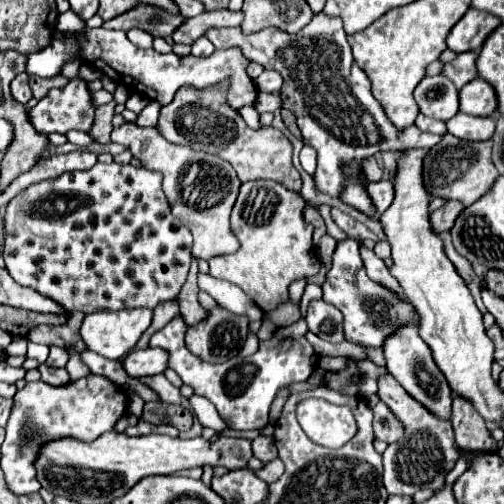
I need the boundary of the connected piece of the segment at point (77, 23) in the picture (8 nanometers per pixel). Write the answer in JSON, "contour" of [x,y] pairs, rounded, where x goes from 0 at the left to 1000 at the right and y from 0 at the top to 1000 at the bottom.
{"contour":[[[137,18],[133,26],[117,30],[113,58],[121,58],[121,62],[161,62],[161,58],[169,58],[169,42],[161,34],[153,34],[149,22]]]}

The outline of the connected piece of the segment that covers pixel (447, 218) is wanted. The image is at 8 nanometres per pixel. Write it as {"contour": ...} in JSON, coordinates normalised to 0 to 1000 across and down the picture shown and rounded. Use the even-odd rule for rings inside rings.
{"contour":[[[887,399],[871,419],[855,423],[855,450],[863,462],[879,462],[891,458],[907,435],[907,427],[919,419],[919,403],[911,399]]]}

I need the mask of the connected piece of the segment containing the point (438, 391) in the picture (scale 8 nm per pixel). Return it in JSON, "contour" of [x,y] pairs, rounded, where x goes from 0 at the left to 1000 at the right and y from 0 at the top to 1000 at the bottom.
{"contour":[[[827,637],[792,649],[768,677],[760,681],[760,700],[768,716],[768,736],[796,760],[796,768],[823,788],[831,800],[839,800],[855,819],[863,819],[871,831],[895,831],[895,772],[887,764],[887,752],[863,724],[855,708],[855,692],[847,692],[847,681],[835,677],[827,661]]]}

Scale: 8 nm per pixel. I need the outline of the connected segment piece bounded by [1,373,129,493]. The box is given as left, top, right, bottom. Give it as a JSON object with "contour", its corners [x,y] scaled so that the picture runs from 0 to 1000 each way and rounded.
{"contour":[[[177,740],[141,764],[93,764],[89,756],[54,760],[26,788],[22,827],[14,835],[14,867],[2,887],[2,927],[10,954],[26,978],[69,978],[81,970],[69,946],[69,907],[93,875],[113,867],[149,867],[157,875],[188,875],[208,855],[228,855],[232,835],[252,819],[252,780],[204,744]]]}

